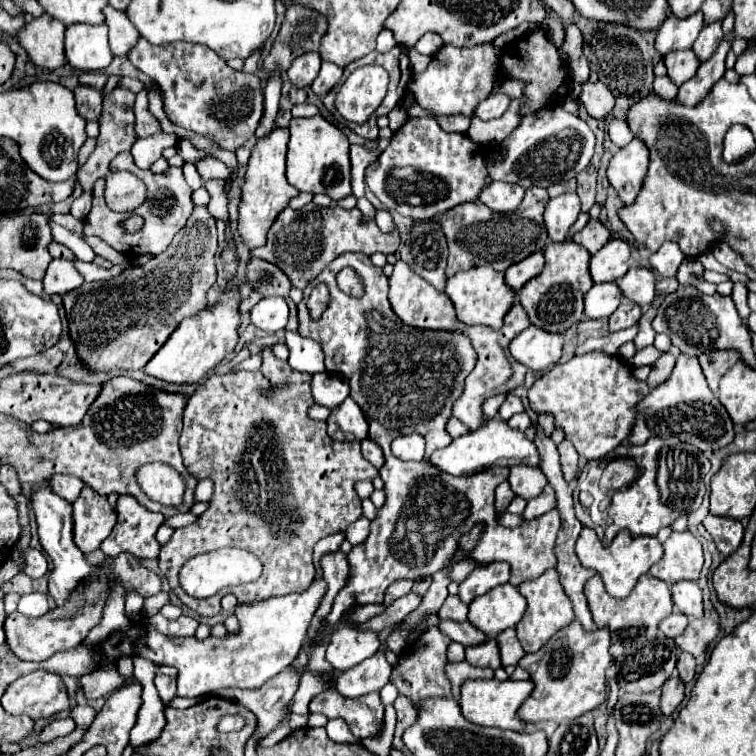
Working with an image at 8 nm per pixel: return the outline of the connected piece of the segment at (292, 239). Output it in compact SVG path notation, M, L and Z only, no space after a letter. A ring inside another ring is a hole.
M310 202L302 210L288 208L286 212L282 212L278 216L278 222L274 222L268 232L266 246L252 250L250 254L270 264L276 264L284 274L288 274L292 286L304 290L308 282L312 282L334 258L344 252L362 252L366 256L382 252L384 256L390 256L398 250L398 246L398 230L394 230L392 234L382 234L376 222L362 222L362 214L358 208L344 210L336 204L322 208Z

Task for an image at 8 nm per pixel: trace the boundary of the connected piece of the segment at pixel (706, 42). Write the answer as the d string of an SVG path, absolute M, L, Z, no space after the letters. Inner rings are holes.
M720 20L712 22L712 24L706 24L702 28L702 32L700 32L700 36L698 36L698 40L696 40L692 50L704 62L706 58L710 58L710 54L714 54L714 50L718 48L722 36L724 36L724 32L722 32L722 22Z

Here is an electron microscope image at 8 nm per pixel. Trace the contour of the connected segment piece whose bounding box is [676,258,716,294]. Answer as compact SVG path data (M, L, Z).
M686 258L676 274L680 286L694 286L696 290L704 292L704 294L714 294L716 292L716 284L710 284L706 280L702 280L702 264L698 258Z

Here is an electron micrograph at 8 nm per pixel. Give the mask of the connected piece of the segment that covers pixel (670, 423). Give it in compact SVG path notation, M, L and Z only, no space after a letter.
M680 354L676 358L672 376L666 382L652 388L650 394L636 404L636 410L636 422L628 436L630 446L644 444L652 436L678 436L682 442L694 444L704 452L714 452L734 440L734 422L730 420L720 400L708 388L706 378L698 366L698 358L694 356Z

